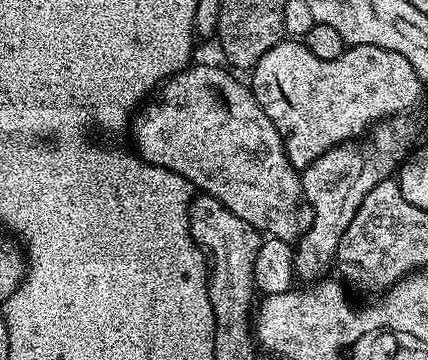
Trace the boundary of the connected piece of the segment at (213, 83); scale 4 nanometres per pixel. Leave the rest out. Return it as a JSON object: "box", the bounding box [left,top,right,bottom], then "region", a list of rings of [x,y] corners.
{"box":[130,64,310,243],"region":[[[190,64],[185,70],[173,74],[159,87],[155,97],[143,103],[130,126],[135,153],[145,162],[182,176],[197,191],[209,194],[230,208],[234,216],[242,216],[242,220],[254,229],[261,232],[268,229],[271,237],[295,243],[308,229],[310,211],[302,201],[300,174],[286,156],[284,138],[278,128],[274,128],[270,116],[262,112],[258,100],[252,95],[251,85],[244,83],[243,86],[235,78],[237,75],[223,65],[196,65]]]}

